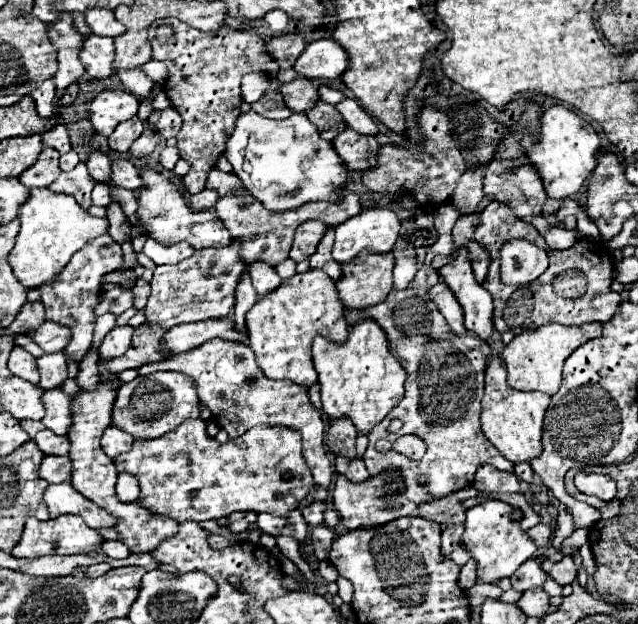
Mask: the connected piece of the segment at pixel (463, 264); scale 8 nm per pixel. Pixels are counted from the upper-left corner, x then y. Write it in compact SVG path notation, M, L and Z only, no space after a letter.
M460 247L456 259L440 267L438 273L442 281L452 289L452 293L460 299L460 305L464 309L466 329L474 331L482 341L486 341L494 329L492 327L492 297L474 279L466 247Z

